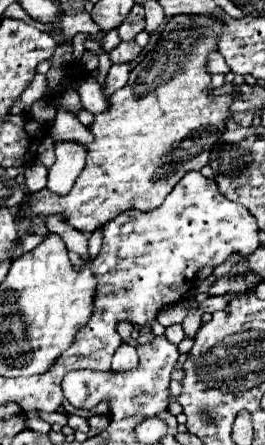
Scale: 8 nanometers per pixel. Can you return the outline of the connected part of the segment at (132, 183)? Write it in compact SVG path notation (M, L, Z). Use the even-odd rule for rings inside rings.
M172 16L166 20L160 40L152 52L144 56L140 64L134 66L130 78L122 90L110 96L108 110L96 114L94 122L88 126L94 140L86 144L86 166L78 176L74 188L68 196L58 196L48 188L34 192L24 208L16 208L16 216L24 218L48 218L58 214L62 220L72 224L80 232L94 232L102 228L110 218L126 210L148 212L158 208L178 180L192 170L202 170L208 164L210 150L224 132L224 120L230 114L232 96L210 98L212 84L206 72L206 56L216 48L216 38L222 32L222 24L208 16Z

